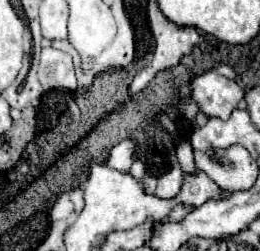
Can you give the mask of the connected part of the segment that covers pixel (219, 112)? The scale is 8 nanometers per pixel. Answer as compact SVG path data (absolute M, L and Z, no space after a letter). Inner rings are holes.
M215 69L191 81L191 97L209 117L227 119L243 99L243 95L243 89L235 81L219 75Z

